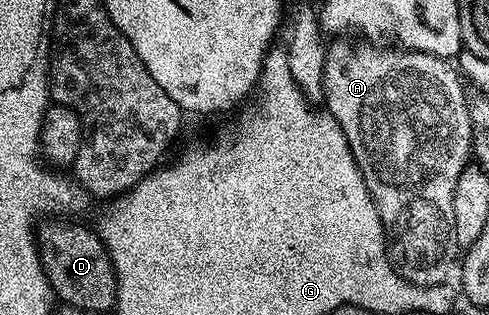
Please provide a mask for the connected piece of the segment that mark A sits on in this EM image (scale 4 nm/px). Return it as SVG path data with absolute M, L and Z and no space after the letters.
M365 43L356 49L350 49L347 45L335 45L326 50L323 58L323 92L322 104L326 112L345 131L349 147L353 151L353 159L357 159L357 167L365 179L365 187L369 187L369 195L377 207L379 223L383 227L383 236L387 247L387 256L391 258L391 264L399 270L400 275L406 281L412 281L415 285L435 285L444 280L442 261L447 257L447 248L453 245L454 229L454 188L457 187L459 173L469 164L471 151L471 124L469 123L469 109L465 96L465 85L457 72L456 66L450 60L434 57L429 53L419 53L416 49L391 47L395 49L382 49L382 44Z

